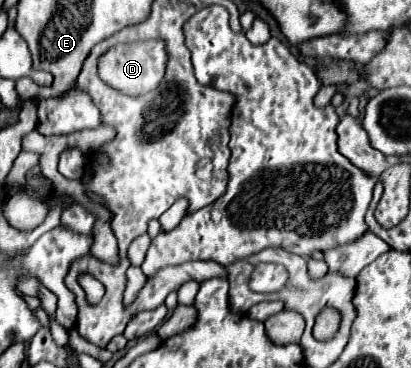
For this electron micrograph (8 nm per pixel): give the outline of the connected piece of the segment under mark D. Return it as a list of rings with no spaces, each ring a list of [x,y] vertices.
[[[161,39],[115,45],[99,57],[99,63],[97,63],[99,77],[107,85],[111,85],[113,89],[117,89],[125,95],[131,95],[131,97],[139,97],[139,95],[145,95],[145,93],[157,89],[157,85],[161,83],[161,79],[165,75],[167,57],[169,55],[167,55],[167,49],[165,49],[165,41],[161,41]]]

